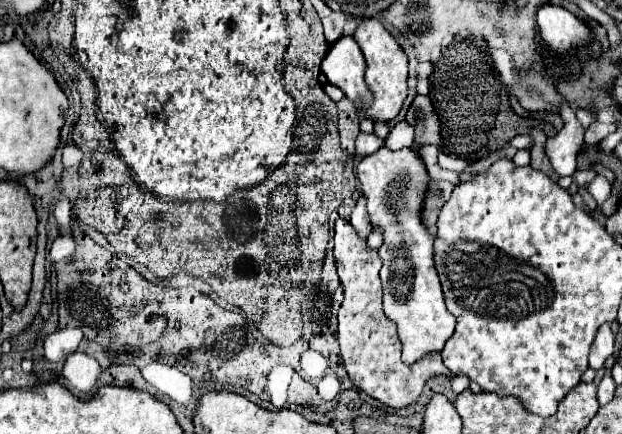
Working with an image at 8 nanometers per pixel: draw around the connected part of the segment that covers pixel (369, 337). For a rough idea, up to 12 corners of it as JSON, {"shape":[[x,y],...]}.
{"shape":[[335,221],[345,299],[339,343],[353,385],[387,407],[415,403],[433,375],[469,387],[427,355],[401,361],[383,313],[381,259]]}

